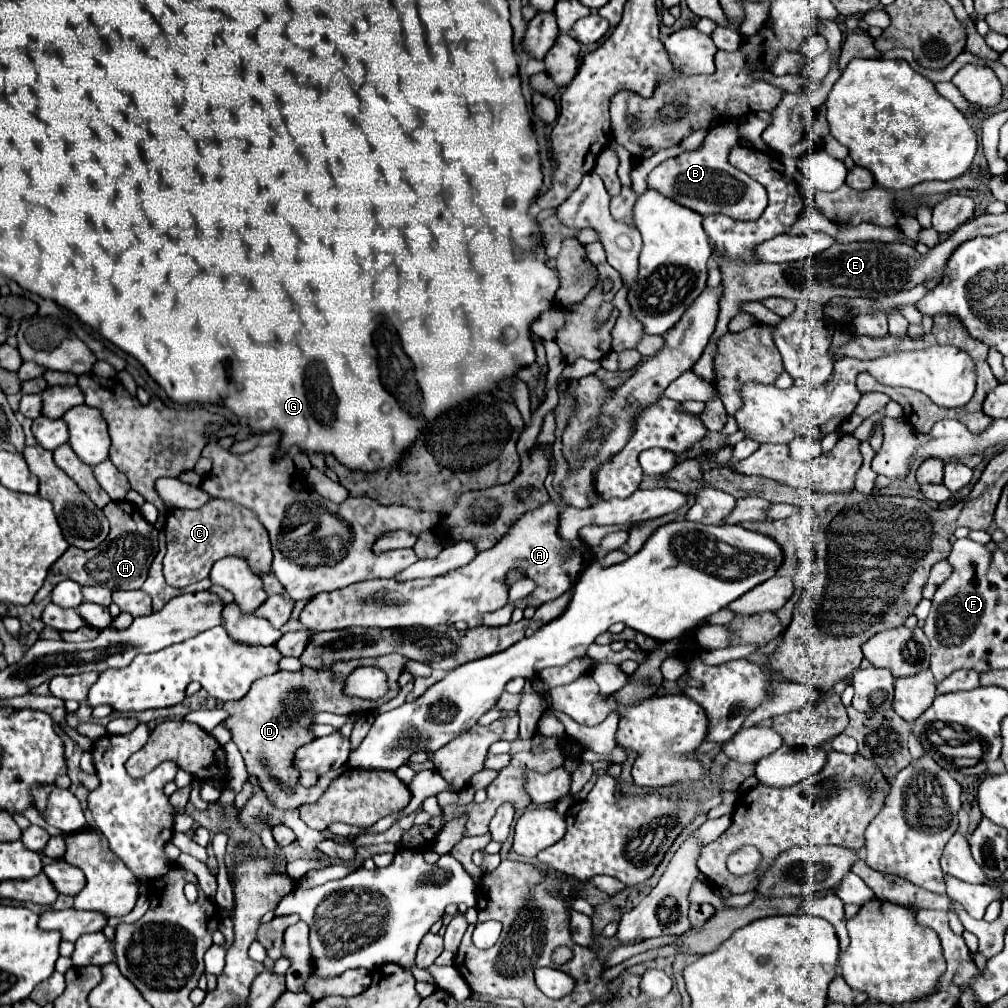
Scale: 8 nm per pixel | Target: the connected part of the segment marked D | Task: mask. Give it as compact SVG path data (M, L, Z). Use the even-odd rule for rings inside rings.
M386 654L386 656L380 656L380 658L360 658L360 660L340 662L340 664L334 664L334 672L338 674L338 682L330 680L330 674L332 674L330 670L314 670L314 668L306 668L306 666L298 672L280 670L280 672L276 672L276 676L266 676L266 678L256 680L252 684L250 692L242 700L224 704L224 708L230 712L230 718L224 724L230 728L232 740L236 742L236 746L238 746L238 750L240 750L244 762L246 762L248 772L254 778L258 778L262 790L268 794L268 800L276 808L294 810L304 802L316 802L324 794L328 784L347 770L347 766L344 765L338 770L329 771L323 775L322 782L317 782L316 786L312 786L312 788L304 788L304 786L298 784L300 772L294 768L294 754L300 746L304 746L312 740L312 734L308 732L308 726L312 724L308 708L312 708L312 714L314 712L334 712L334 714L342 714L342 716L348 716L348 714L358 712L358 710L372 712L384 700L388 702L390 698L394 698L398 694L396 680L402 674L404 664L406 664L406 658L400 656L400 654ZM358 666L376 666L376 668L380 668L388 674L388 692L382 700L366 702L366 700L360 700L360 698L344 696L344 678ZM260 758L268 760L268 768L264 768L260 764ZM268 772L272 772L284 784L292 786L294 794L286 794L284 790L280 790L276 786L276 782L268 778Z

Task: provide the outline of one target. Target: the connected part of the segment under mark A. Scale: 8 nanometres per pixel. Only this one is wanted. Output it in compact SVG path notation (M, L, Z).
M548 500L546 504L522 514L508 530L508 534L498 540L498 544L494 544L486 552L480 552L470 564L458 568L456 572L400 584L396 580L368 580L350 584L334 592L322 592L306 604L300 614L300 622L314 632L318 630L318 624L332 624L332 628L400 628L440 626L464 620L468 626L478 626L482 614L508 604L506 576L510 570L518 570L522 576L530 578L536 584L536 588L526 598L514 602L514 608L540 608L542 604L552 602L564 592L572 590L580 572L586 568L572 566L574 560L594 560L594 556L590 556L590 550L588 556L584 554L584 542L580 538L564 540L558 536L558 518L560 506L554 500Z

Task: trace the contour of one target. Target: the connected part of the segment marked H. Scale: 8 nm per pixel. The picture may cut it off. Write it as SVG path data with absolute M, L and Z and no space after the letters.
M110 502L104 506L106 518L110 518L108 538L94 550L74 550L68 548L50 568L50 574L64 574L76 580L80 586L106 586L110 590L138 590L148 578L154 552L158 552L158 530L148 524L140 512L130 502Z

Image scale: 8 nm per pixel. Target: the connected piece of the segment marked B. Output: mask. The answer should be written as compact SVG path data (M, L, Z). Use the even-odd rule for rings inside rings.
M728 122L722 126L716 126L708 142L702 150L694 152L684 152L676 158L670 158L656 166L648 174L648 190L656 190L670 200L678 202L680 206L686 206L702 216L708 214L726 214L736 220L756 220L766 208L766 190L746 176L744 172L736 170L734 166L728 164L728 152L736 144L738 134L736 134L736 124Z

